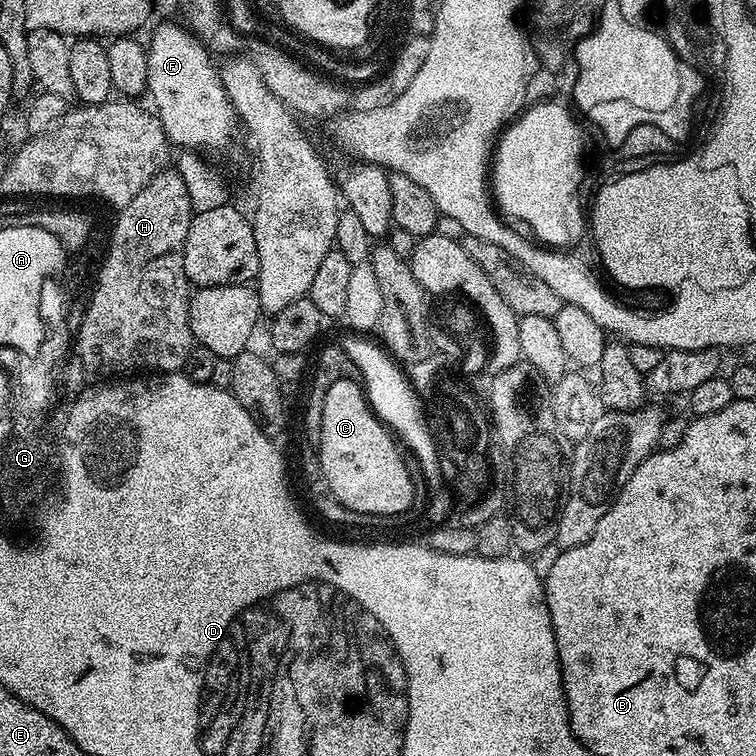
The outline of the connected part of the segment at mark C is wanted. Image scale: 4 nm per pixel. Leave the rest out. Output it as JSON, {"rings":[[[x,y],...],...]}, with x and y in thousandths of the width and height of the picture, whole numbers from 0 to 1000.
{"rings":[[[470,503],[435,507],[425,534],[425,627],[451,673],[484,681],[530,681],[544,669],[545,646],[520,573],[500,554]]]}

